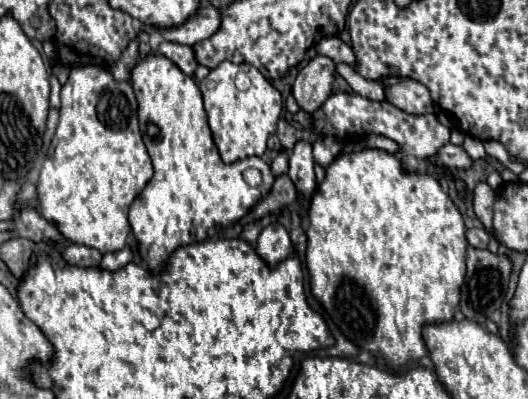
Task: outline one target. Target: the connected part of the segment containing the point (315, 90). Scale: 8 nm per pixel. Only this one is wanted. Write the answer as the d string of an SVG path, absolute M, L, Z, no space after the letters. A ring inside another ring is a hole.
M317 54L303 66L295 78L293 94L305 112L315 112L331 94L335 80L335 62L329 56Z

